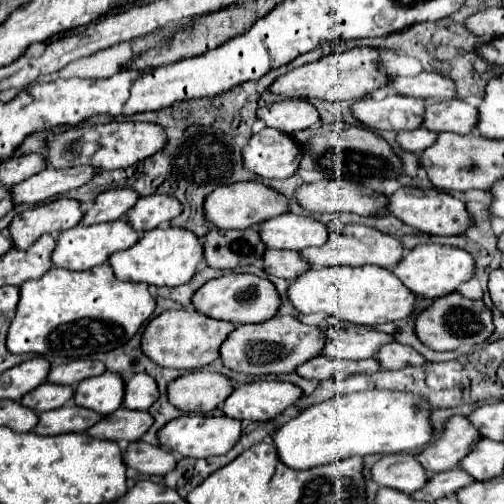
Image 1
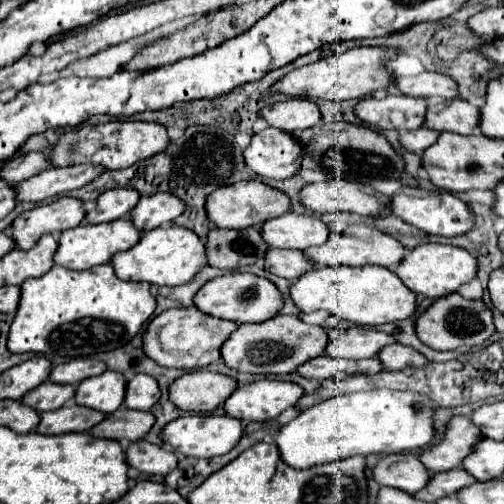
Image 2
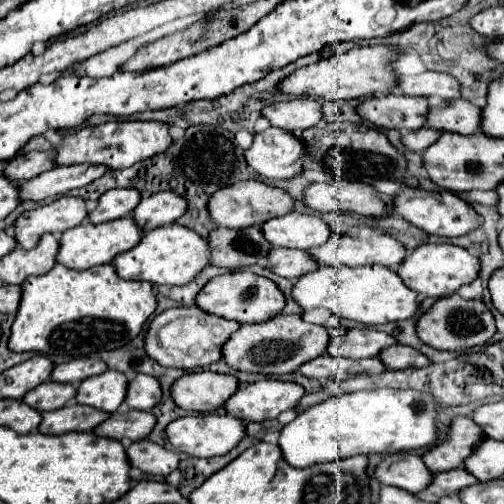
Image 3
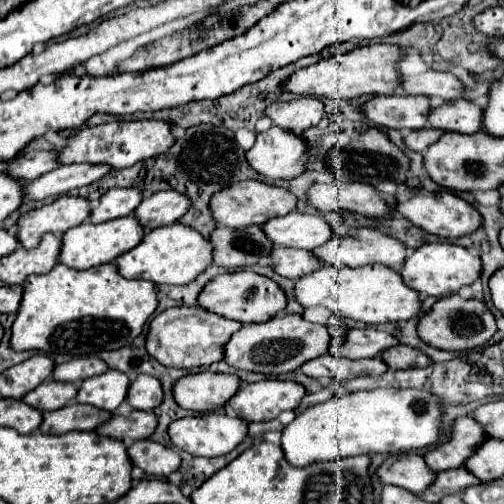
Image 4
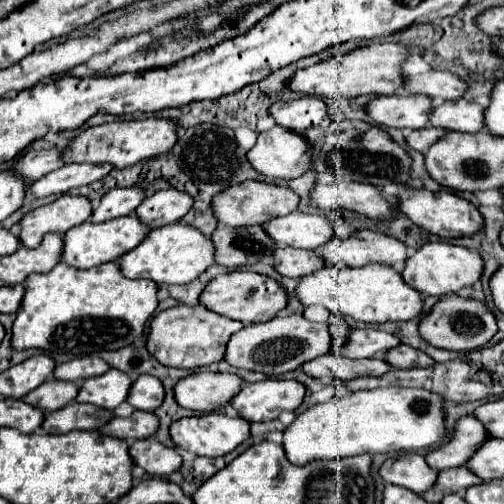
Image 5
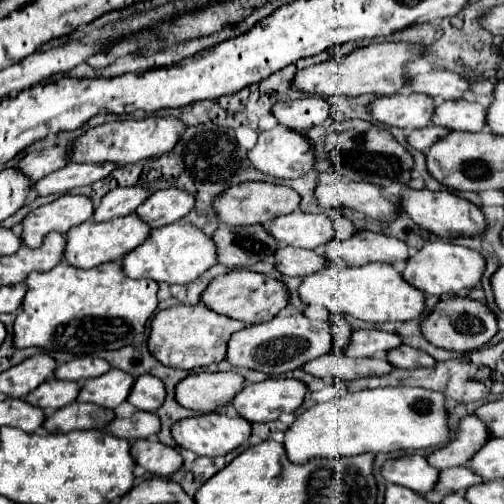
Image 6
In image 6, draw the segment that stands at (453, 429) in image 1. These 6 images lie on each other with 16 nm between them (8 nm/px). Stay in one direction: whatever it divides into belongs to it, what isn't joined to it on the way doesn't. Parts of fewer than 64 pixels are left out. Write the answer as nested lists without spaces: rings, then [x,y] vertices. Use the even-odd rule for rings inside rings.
[[[474,414],[464,416],[458,424],[456,436],[442,448],[428,454],[426,460],[438,470],[452,468],[452,466],[466,466],[468,460],[486,444],[488,438],[490,432],[482,420],[478,420]]]

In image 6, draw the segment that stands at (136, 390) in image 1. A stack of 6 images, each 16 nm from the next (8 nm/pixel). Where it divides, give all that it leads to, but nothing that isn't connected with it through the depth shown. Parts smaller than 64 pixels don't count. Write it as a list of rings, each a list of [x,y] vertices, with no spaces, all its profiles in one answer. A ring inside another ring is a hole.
[[[142,374],[134,380],[128,402],[136,406],[138,410],[156,412],[162,406],[164,398],[166,398],[166,390],[164,390],[162,380],[150,374]]]

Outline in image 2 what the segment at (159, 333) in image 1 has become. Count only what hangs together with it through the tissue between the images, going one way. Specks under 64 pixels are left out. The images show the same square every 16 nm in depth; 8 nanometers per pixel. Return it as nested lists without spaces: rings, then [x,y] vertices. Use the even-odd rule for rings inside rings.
[[[194,306],[166,310],[148,324],[148,328],[142,336],[142,350],[148,358],[152,358],[160,366],[196,370],[196,368],[208,366],[220,358],[220,346],[234,330],[236,330],[234,322],[206,316],[200,310],[196,310]]]

